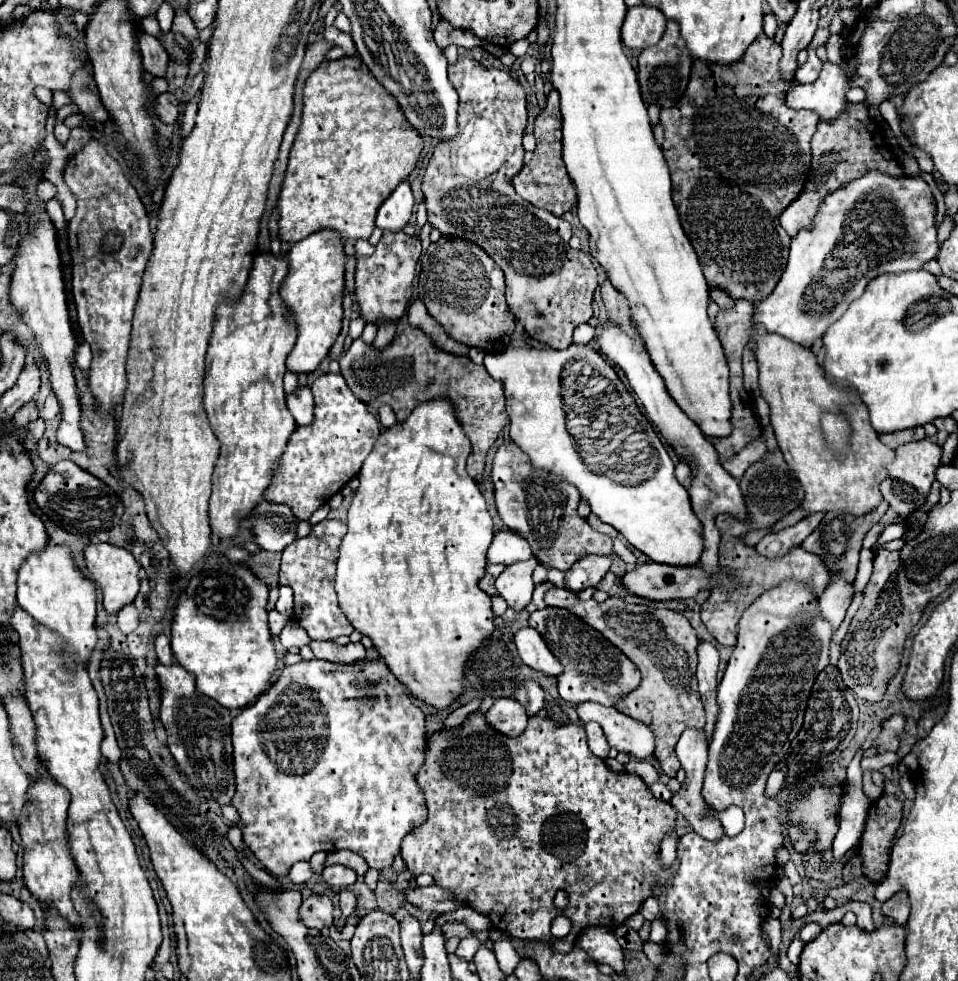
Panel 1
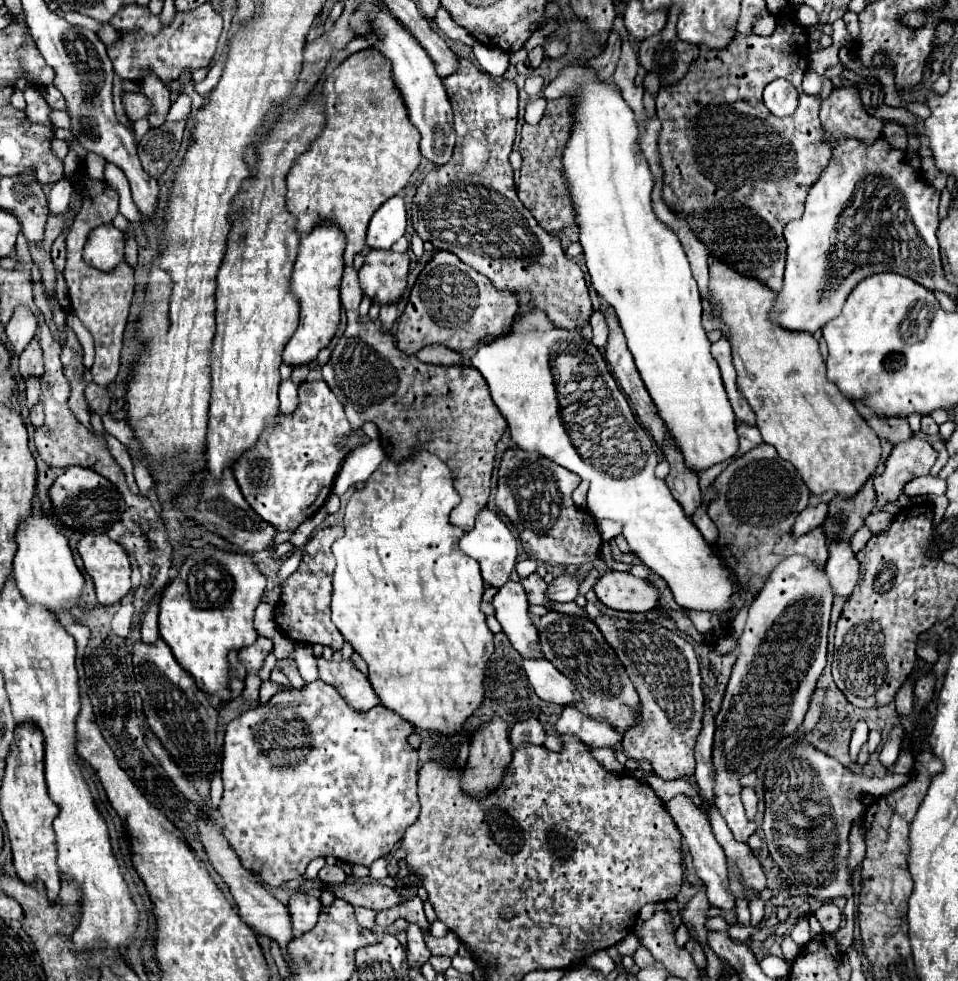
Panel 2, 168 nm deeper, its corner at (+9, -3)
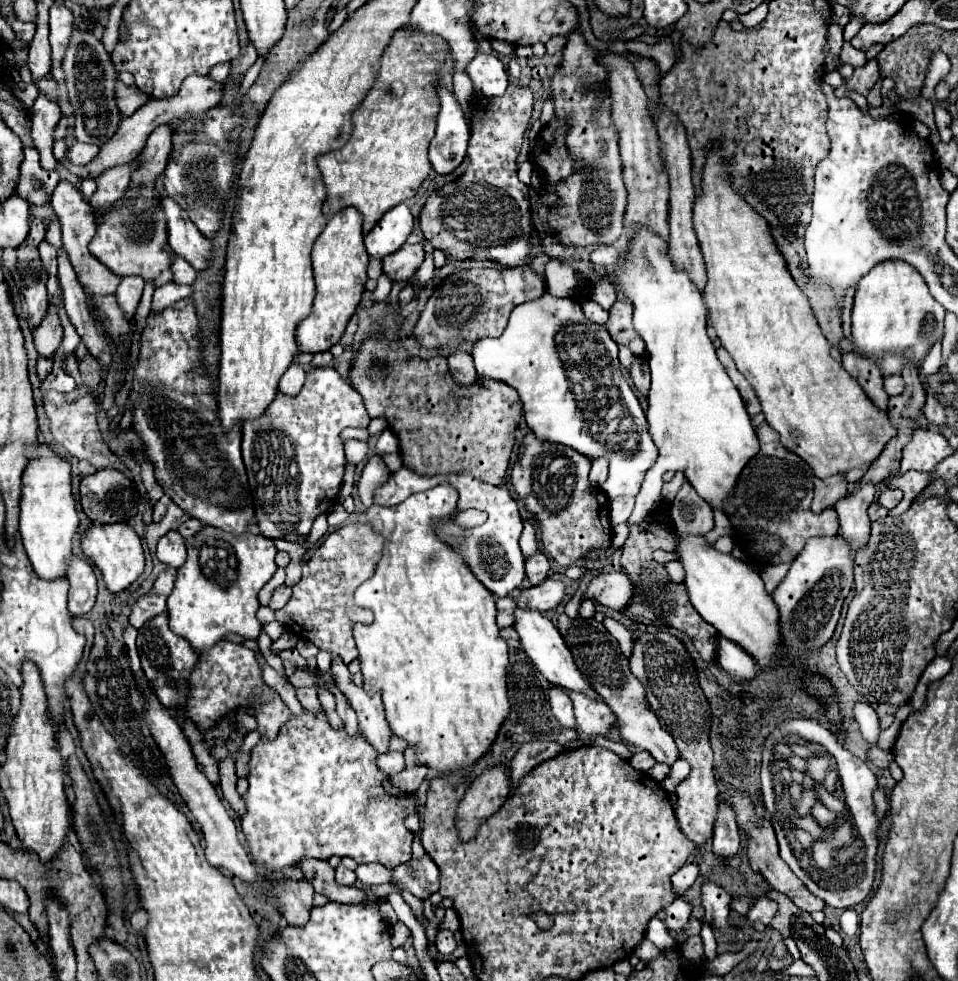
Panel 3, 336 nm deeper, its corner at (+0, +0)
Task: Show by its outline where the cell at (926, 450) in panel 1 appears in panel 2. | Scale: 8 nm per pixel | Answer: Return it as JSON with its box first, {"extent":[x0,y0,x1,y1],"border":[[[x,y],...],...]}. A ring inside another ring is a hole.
{"extent":[874,435,938,503],"border":[[[914,435],[908,441],[898,443],[886,461],[886,471],[874,479],[876,495],[886,503],[896,501],[908,481],[930,473],[936,457],[938,453],[934,447],[922,437]]]}

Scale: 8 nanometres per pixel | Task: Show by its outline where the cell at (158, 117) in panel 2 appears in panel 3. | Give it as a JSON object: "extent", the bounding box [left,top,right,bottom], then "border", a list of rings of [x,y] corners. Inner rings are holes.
{"extent":[89,124,173,286],"border":[[[161,124],[151,132],[147,144],[141,152],[143,160],[137,172],[131,178],[131,184],[123,196],[123,206],[115,212],[103,216],[97,224],[97,234],[89,244],[89,252],[105,264],[117,276],[141,276],[143,280],[155,280],[155,286],[169,282],[171,276],[171,260],[167,252],[163,252],[163,244],[167,242],[165,218],[159,208],[159,200],[153,196],[155,178],[165,170],[167,156],[173,150],[173,132],[169,124]]]}

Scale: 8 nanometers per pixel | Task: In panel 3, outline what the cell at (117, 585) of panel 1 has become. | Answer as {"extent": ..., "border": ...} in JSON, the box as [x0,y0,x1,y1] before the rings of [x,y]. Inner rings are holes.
{"extent":[81,524,145,592],"border":[[[107,524],[91,526],[81,538],[81,550],[91,562],[101,570],[109,592],[123,592],[129,588],[145,570],[145,558],[141,548],[141,538],[127,524]]]}

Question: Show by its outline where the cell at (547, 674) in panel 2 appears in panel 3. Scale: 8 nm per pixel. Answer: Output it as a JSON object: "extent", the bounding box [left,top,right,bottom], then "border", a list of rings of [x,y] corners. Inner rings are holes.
{"extent":[563,688,615,740],"border":[[[563,688],[567,696],[571,698],[575,706],[575,718],[577,718],[577,734],[581,740],[589,740],[591,736],[605,736],[615,722],[615,716],[611,708],[601,698],[591,698],[585,692],[571,692],[569,688]]]}

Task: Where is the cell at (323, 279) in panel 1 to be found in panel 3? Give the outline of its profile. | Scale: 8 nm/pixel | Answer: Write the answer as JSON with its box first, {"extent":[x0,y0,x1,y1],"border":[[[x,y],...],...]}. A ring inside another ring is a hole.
{"extent":[297,208,367,352],"border":[[[355,208],[339,210],[325,226],[325,230],[319,234],[319,238],[313,244],[311,262],[313,262],[313,276],[317,286],[317,296],[313,302],[313,310],[297,326],[297,346],[301,352],[327,352],[333,344],[337,344],[345,332],[345,326],[349,318],[353,316],[361,294],[365,290],[367,280],[367,250],[363,244],[363,232],[361,232],[363,218]]]}

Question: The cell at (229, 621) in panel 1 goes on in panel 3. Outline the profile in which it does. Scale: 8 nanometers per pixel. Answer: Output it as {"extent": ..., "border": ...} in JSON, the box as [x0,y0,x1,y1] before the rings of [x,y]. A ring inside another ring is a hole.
{"extent":[167,526,277,656],"border":[[[205,526],[197,536],[187,540],[187,562],[177,570],[175,588],[167,600],[169,628],[185,638],[199,656],[207,654],[229,632],[257,638],[263,628],[255,616],[261,606],[257,594],[277,570],[275,554],[277,548],[269,538],[249,532],[235,536]]]}

